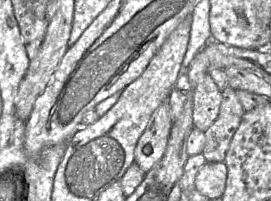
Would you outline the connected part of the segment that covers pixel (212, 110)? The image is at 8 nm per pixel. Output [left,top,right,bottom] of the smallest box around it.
[192,72,222,132]

